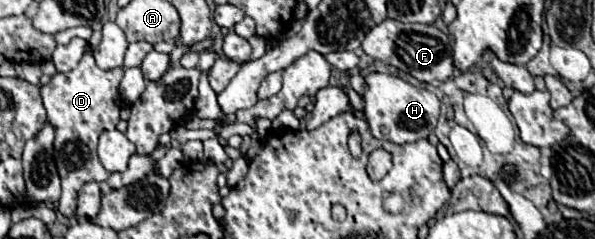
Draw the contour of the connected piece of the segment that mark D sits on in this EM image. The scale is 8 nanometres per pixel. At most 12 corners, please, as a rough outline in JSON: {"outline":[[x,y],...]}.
{"outline":[[91,54],[41,86],[57,128],[59,212],[75,218],[87,180],[107,180],[101,132],[119,124],[123,70]]}

